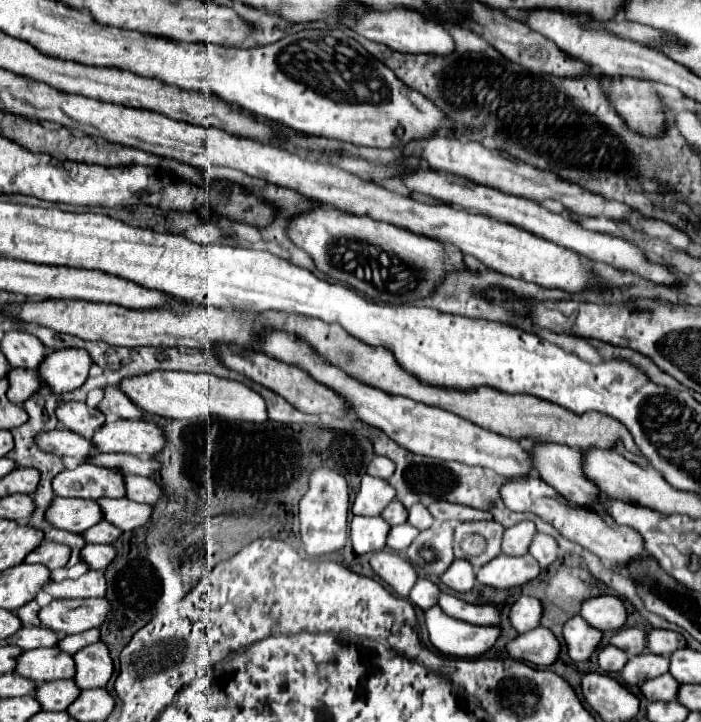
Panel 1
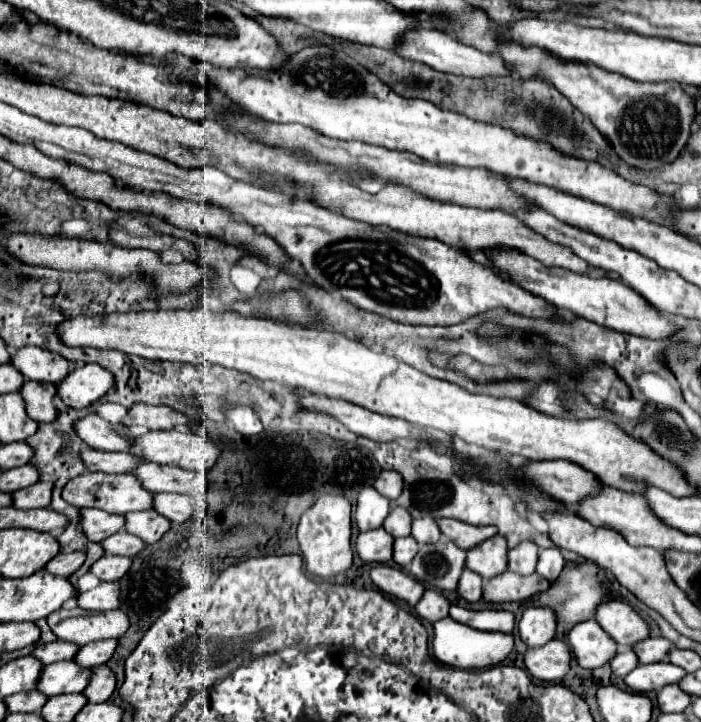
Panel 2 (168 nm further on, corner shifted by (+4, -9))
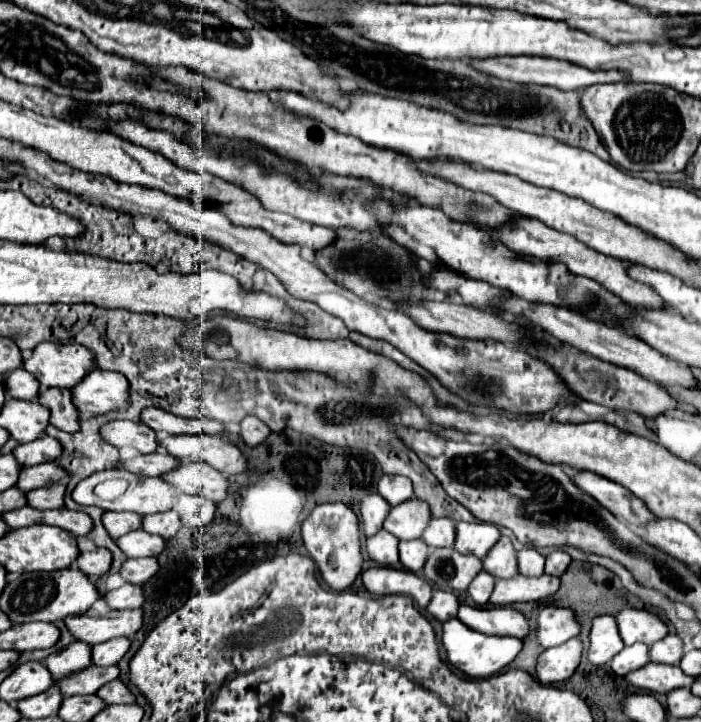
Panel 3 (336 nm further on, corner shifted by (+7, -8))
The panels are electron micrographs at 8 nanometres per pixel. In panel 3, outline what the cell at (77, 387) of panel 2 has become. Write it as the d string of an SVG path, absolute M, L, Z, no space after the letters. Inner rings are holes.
M96 369L72 389L74 405L80 413L104 415L128 407L128 379L116 371Z

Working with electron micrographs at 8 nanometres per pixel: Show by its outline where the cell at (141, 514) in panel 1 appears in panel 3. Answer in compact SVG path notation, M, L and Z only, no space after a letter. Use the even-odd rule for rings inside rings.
M166 511L166 513L154 513L154 515L146 515L144 517L144 525L142 529L148 533L156 533L164 539L174 537L182 527L182 521L178 517L176 511Z

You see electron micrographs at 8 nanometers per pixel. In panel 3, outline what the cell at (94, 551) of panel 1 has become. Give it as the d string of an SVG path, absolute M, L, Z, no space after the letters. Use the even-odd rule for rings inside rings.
M156 557L128 559L128 561L122 565L120 575L122 575L128 583L142 585L142 583L146 583L146 579L152 579L152 577L158 573L158 569L160 569L160 565L158 565L158 559L156 559Z

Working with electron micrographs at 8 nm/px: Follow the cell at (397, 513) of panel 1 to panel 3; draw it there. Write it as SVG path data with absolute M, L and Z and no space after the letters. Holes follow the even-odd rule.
M410 499L392 507L388 519L384 521L384 529L400 541L412 541L422 537L424 527L428 527L428 519L432 519L428 503L422 499Z

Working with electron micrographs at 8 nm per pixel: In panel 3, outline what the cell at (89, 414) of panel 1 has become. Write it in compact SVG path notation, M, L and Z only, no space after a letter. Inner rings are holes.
M110 421L102 427L102 437L118 449L136 447L144 455L154 453L160 447L156 433L140 421Z

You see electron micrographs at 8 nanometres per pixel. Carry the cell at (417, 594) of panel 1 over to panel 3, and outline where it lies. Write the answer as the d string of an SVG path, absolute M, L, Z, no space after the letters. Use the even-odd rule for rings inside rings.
M434 591L434 595L432 595L432 601L430 601L430 605L428 605L428 611L436 617L436 619L440 619L440 621L448 621L448 619L452 619L452 617L456 617L456 611L458 611L458 607L460 607L460 601L458 601L458 597L454 595L454 593L450 593L450 591Z

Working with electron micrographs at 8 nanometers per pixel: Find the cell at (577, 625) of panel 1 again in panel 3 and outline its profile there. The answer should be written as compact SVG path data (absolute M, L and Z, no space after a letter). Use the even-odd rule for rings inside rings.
M600 615L592 621L590 631L590 649L588 659L594 665L608 663L614 655L622 651L624 643L620 641L620 633L616 631L614 615Z

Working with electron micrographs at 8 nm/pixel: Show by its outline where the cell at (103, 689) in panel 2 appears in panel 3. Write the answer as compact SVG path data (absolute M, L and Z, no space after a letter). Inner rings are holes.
M112 681L108 685L104 685L100 691L98 691L98 697L104 699L108 705L116 703L116 705L126 705L126 703L136 703L136 697L134 693L120 681Z

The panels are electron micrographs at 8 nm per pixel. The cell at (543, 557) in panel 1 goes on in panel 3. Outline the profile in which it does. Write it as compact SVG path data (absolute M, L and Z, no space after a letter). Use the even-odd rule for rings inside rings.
M554 549L554 551L546 557L546 573L560 577L560 575L568 569L570 563L572 563L572 557L570 557L566 551Z

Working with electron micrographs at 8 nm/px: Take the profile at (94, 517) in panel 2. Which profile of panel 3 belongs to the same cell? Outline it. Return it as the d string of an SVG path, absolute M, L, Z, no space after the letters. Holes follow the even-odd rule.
M108 511L102 517L104 527L108 529L108 533L112 535L112 539L118 539L120 535L126 535L128 531L136 531L142 527L142 515L130 513L130 511Z

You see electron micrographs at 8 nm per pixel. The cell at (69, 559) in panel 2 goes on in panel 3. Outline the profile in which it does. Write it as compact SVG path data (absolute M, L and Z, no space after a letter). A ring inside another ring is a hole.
M98 547L90 553L80 553L80 557L76 559L76 567L86 573L90 579L98 579L102 575L108 573L112 565L112 551L104 549L104 547Z

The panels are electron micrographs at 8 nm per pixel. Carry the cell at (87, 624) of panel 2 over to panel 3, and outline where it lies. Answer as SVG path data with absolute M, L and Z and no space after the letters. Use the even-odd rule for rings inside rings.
M142 609L116 611L114 617L94 617L94 615L72 615L64 619L70 633L88 645L98 645L114 637L132 637L140 631L144 619Z

